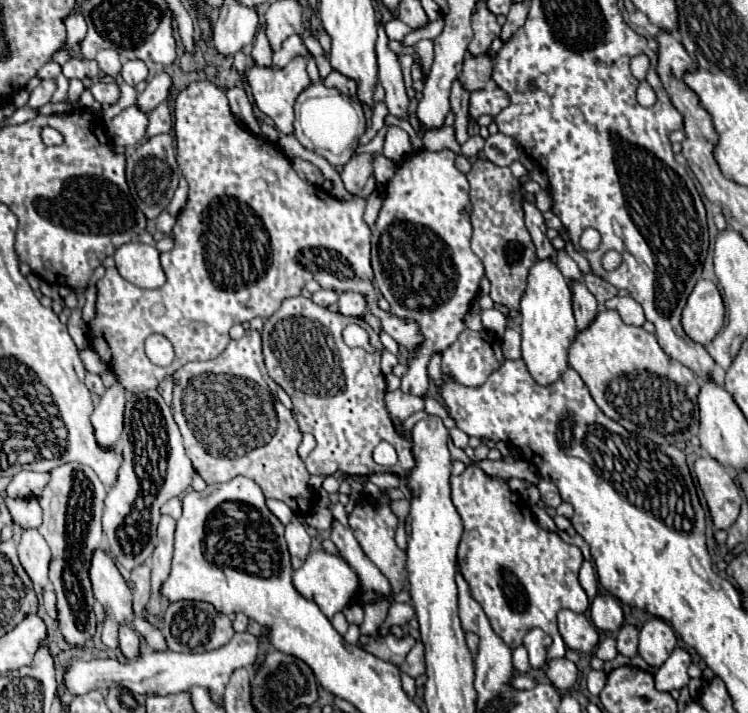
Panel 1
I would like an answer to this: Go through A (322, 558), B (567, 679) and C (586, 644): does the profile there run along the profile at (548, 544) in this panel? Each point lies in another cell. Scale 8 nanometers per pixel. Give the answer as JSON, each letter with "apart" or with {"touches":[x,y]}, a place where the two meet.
{"A":"apart","B":{"touches":[555,657]},"C":{"touches":[557,622]}}

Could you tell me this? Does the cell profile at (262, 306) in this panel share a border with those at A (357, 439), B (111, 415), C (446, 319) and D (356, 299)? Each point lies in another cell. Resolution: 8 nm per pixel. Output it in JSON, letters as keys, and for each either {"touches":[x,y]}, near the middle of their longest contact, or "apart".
{"A":{"touches":[281,304]},"B":{"touches":[122,386]},"C":{"touches":[415,323]},"D":{"touches":[360,292]}}

